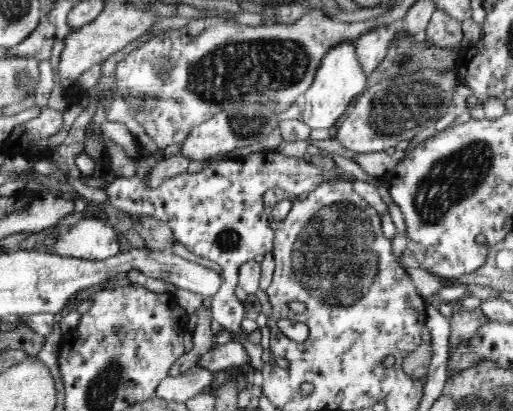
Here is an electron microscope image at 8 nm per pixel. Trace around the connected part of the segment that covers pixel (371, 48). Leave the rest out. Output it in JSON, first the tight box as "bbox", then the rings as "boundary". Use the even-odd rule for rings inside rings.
{"bbox":[356,22,401,78],"boundary":[[[399,22],[390,24],[390,26],[380,26],[380,28],[374,28],[358,38],[356,55],[358,55],[367,78],[384,60],[391,43],[397,37],[397,31],[401,24]]]}

